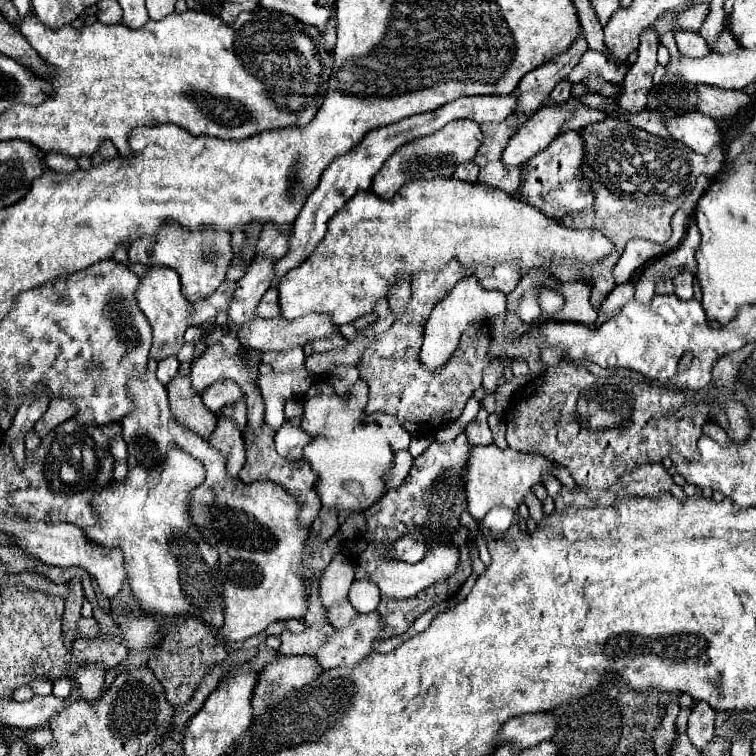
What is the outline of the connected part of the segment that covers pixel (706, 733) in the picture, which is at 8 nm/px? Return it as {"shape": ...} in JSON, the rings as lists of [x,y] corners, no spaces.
{"shape":[[[698,702],[688,718],[690,742],[702,750],[714,736],[714,710],[706,702]]]}

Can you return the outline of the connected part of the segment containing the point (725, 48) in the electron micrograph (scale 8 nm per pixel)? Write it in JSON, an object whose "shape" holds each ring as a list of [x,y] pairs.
{"shape":[[[724,30],[724,34],[720,34],[720,38],[716,40],[716,46],[712,46],[714,52],[732,52],[736,48],[738,48],[738,44],[736,44],[734,36],[730,34],[730,30]]]}

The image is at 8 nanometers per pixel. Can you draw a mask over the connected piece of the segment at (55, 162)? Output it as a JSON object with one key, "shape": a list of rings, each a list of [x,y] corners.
{"shape":[[[52,152],[52,154],[46,154],[44,160],[46,160],[48,168],[52,168],[52,170],[56,170],[56,172],[74,172],[74,170],[78,168],[76,160],[74,160],[72,156],[66,156],[66,154],[56,154],[56,152]]]}

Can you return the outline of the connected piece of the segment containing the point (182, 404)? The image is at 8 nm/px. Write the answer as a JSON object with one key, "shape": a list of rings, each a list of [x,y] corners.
{"shape":[[[176,374],[168,382],[168,398],[170,410],[176,416],[176,422],[188,426],[192,432],[202,436],[204,440],[216,428],[216,414],[212,414],[202,398],[192,390],[192,382],[188,374]]]}

